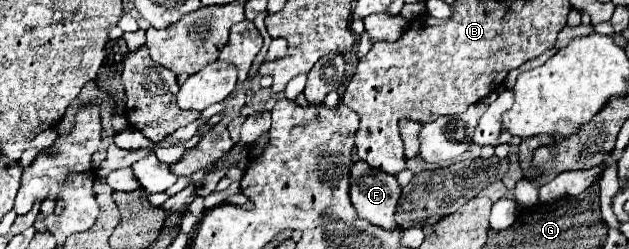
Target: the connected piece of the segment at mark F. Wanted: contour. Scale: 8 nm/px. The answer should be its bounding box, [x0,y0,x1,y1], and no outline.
[349,160,401,228]

